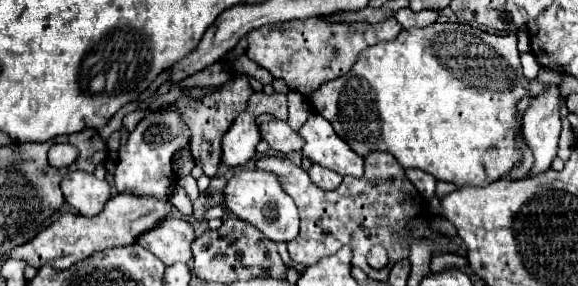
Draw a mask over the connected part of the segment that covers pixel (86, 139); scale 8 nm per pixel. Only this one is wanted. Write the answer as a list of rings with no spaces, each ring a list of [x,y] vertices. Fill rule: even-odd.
[[[92,128],[72,134],[72,136],[58,136],[58,142],[76,146],[76,150],[78,150],[76,166],[78,166],[78,170],[84,170],[84,172],[94,172],[94,168],[108,156],[106,144],[104,144],[104,154],[102,154],[102,138]]]

